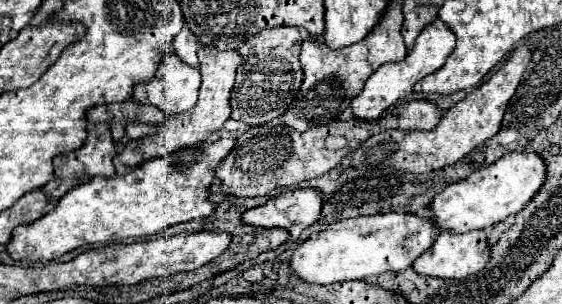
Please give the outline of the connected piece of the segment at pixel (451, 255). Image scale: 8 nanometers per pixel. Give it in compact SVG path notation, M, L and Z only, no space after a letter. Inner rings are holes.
M471 230L465 234L441 232L439 238L433 242L433 246L413 262L413 268L417 274L423 274L423 276L467 278L467 276L483 270L489 258L491 258L491 252L489 252L489 244L487 244L487 234L483 230Z

